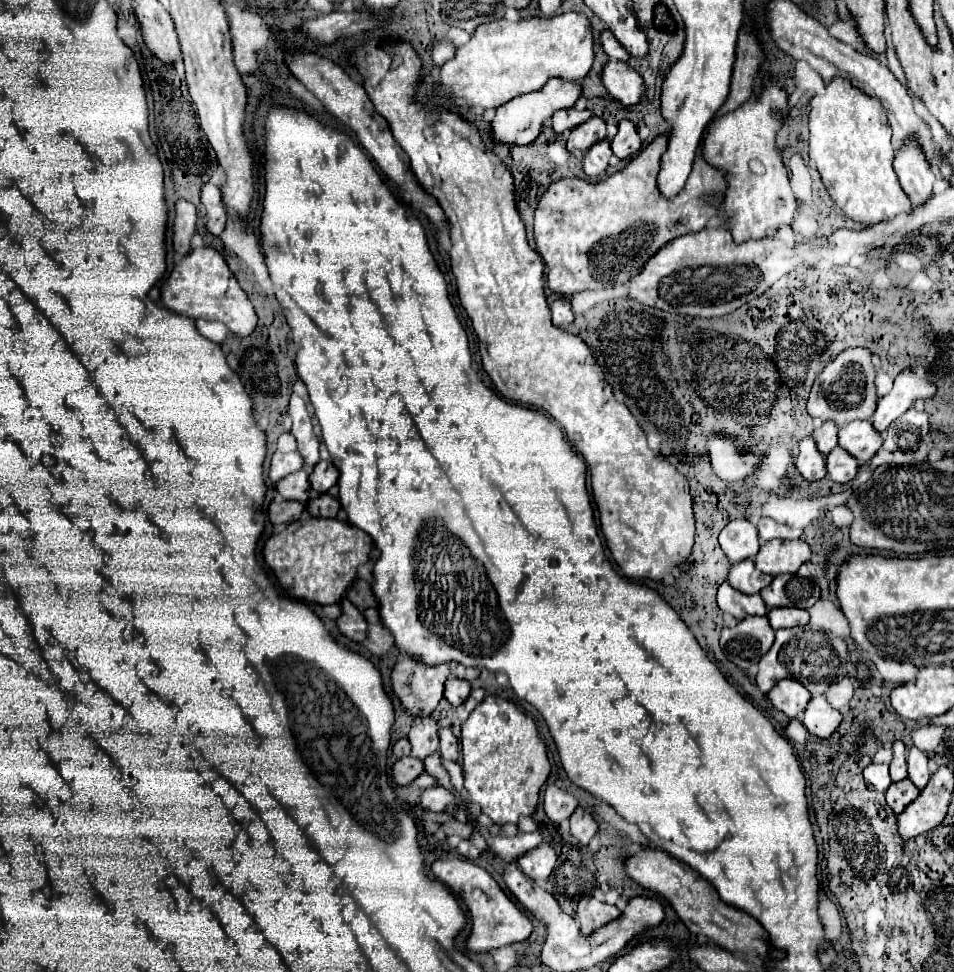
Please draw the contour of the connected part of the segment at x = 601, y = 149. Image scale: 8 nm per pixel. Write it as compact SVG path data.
M604 138L604 140L596 142L592 148L586 150L586 156L584 156L584 172L586 172L590 178L602 176L604 170L606 170L606 166L608 166L610 156L612 156L610 140Z

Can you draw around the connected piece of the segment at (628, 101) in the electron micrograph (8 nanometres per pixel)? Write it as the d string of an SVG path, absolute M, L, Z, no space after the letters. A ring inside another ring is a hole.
M610 60L604 66L602 80L608 92L624 106L634 106L646 98L646 86L642 76L628 64L618 64Z

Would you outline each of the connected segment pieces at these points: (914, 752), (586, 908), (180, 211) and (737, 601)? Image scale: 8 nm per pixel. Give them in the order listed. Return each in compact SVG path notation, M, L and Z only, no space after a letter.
M914 746L908 750L908 778L920 790L924 790L926 784L928 784L928 780L930 780L928 756L924 752L920 752L918 748L914 748Z
M596 898L580 900L578 910L576 910L580 928L582 928L582 932L586 932L586 936L592 934L594 930L598 930L600 926L604 926L604 924L616 920L620 914L622 914L622 912L620 912L616 906L598 902Z
M186 200L176 202L176 218L174 218L174 250L180 256L186 256L192 246L192 236L196 234L196 206Z
M724 582L718 588L718 608L726 614L732 614L738 620L744 620L746 616L764 616L766 614L766 606L760 594L746 596L734 590L728 582Z

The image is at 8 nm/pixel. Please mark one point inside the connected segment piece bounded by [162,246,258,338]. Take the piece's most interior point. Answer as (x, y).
(201, 286)

